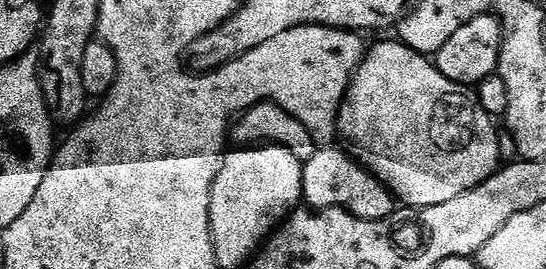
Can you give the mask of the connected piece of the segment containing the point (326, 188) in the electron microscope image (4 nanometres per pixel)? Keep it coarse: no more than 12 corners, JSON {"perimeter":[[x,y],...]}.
{"perimeter":[[343,147],[304,165],[303,203],[363,220],[397,211],[391,192]]}

